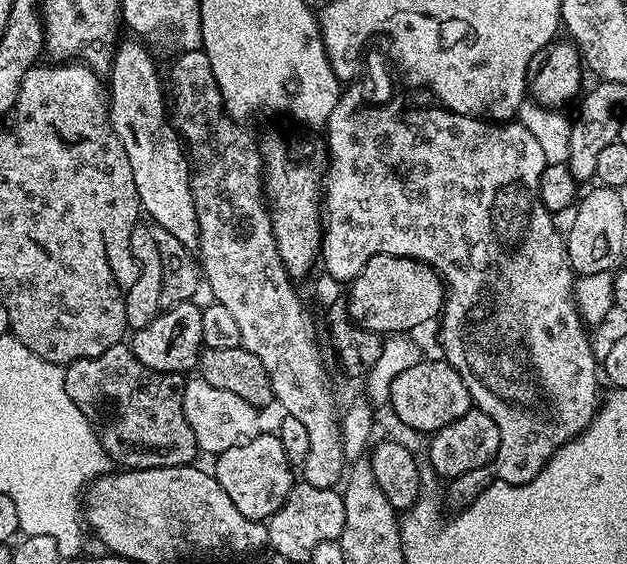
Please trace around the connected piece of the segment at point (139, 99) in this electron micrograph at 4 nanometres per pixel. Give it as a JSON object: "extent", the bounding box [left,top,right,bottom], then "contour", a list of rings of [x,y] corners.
{"extent":[108,41,198,248],"contour":[[[119,41],[118,49],[114,51],[114,62],[108,71],[110,123],[116,136],[120,136],[120,144],[124,144],[124,152],[128,152],[128,164],[132,164],[132,180],[136,180],[136,192],[145,217],[147,214],[151,218],[149,221],[158,230],[172,232],[172,236],[176,236],[180,244],[194,248],[198,245],[198,221],[190,187],[192,167],[175,123],[168,117],[168,100],[162,96],[162,90],[164,94],[164,82],[163,79],[162,82],[158,79],[158,66],[154,63],[153,56],[138,42]]]}

